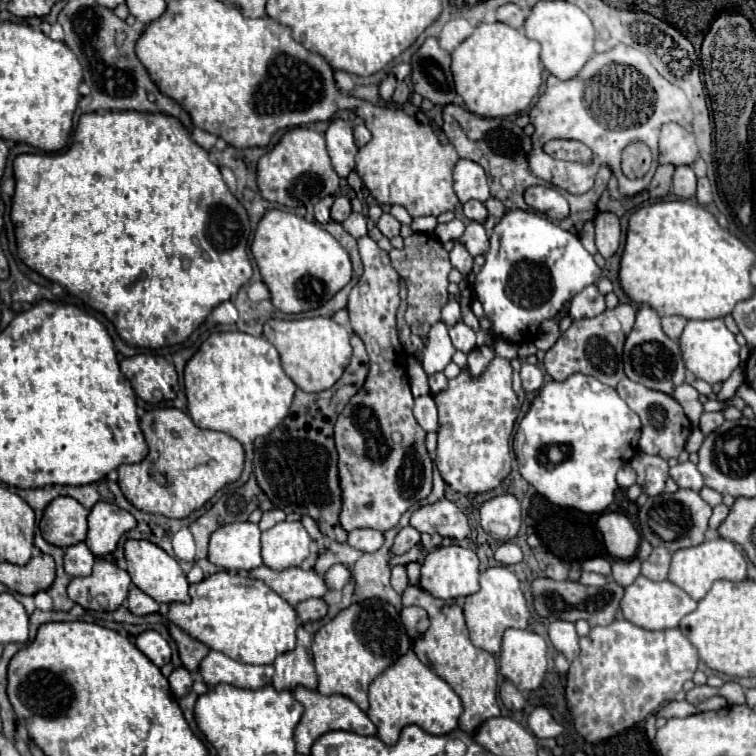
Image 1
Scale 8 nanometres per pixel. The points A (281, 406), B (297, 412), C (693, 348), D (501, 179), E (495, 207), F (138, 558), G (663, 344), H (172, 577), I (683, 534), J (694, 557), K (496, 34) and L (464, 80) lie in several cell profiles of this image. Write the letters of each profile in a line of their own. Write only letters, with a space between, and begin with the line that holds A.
A
B
C
D
E
F H
G
I
J
K L

